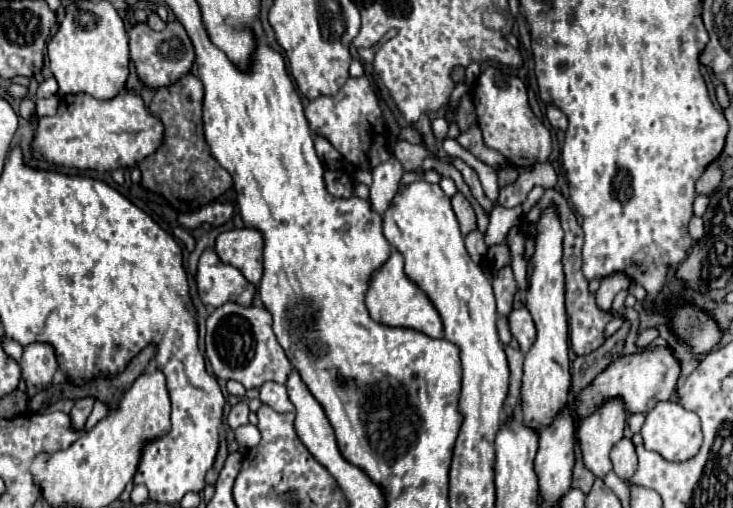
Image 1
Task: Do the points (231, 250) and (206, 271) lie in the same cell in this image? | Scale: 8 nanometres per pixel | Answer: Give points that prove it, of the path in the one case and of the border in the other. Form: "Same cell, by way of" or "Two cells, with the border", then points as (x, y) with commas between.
Two cells, with the border (214, 248), (223, 264), (234, 266), (237, 270), (241, 271), (241, 274), (251, 284), (257, 286)

